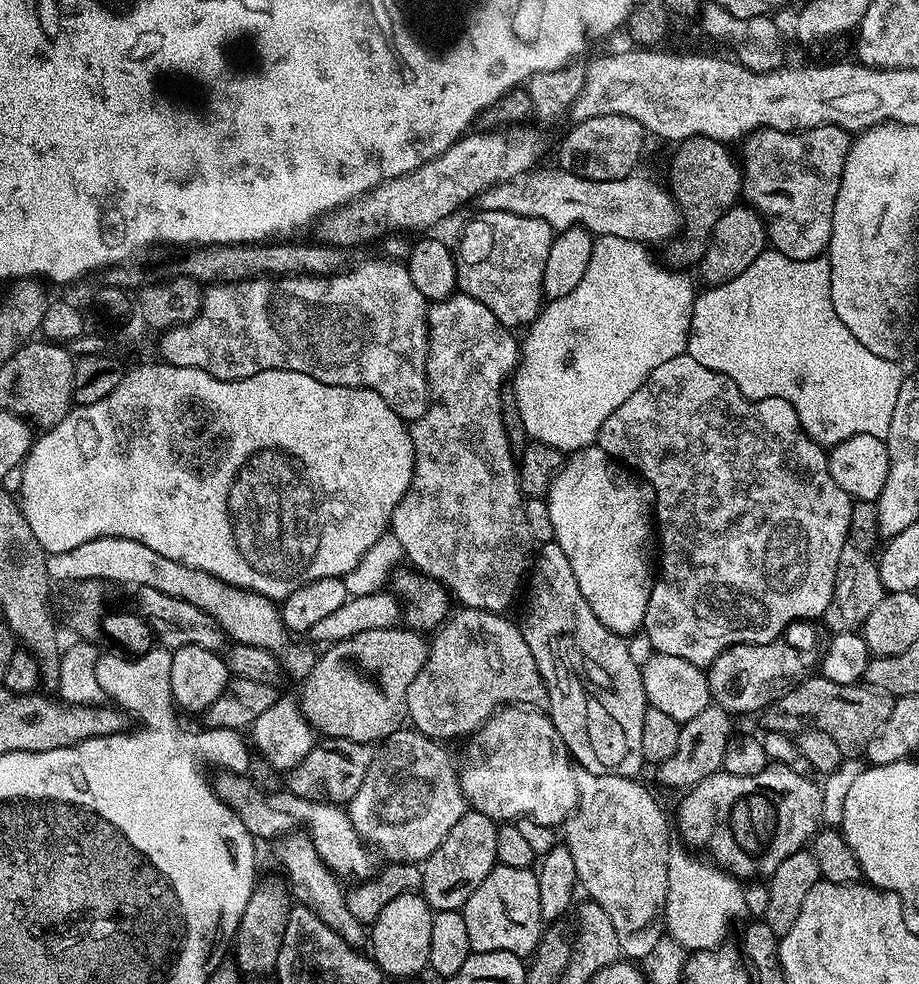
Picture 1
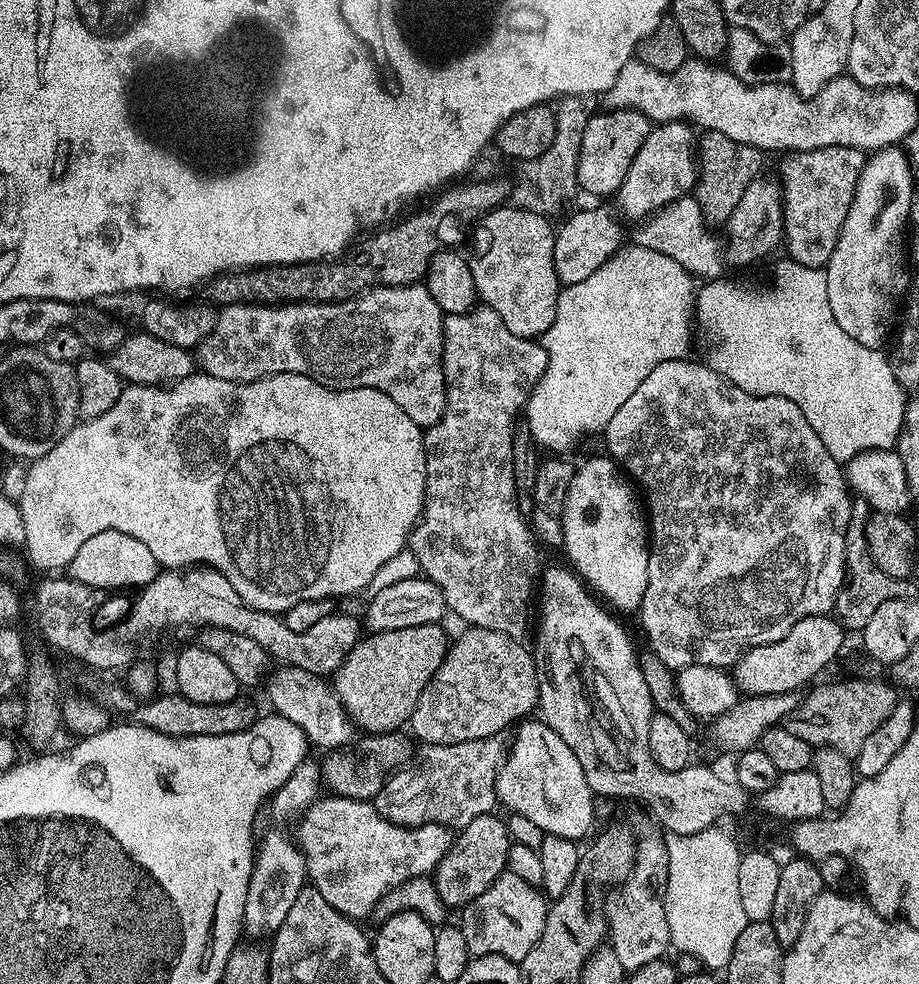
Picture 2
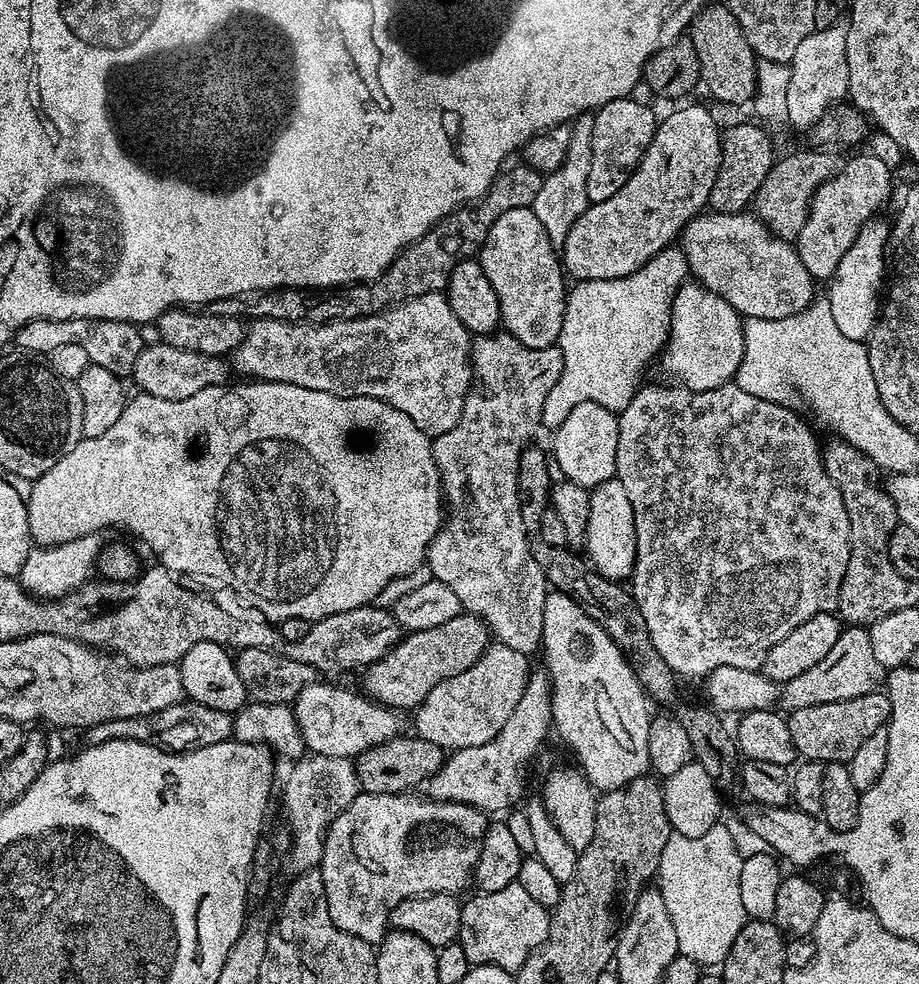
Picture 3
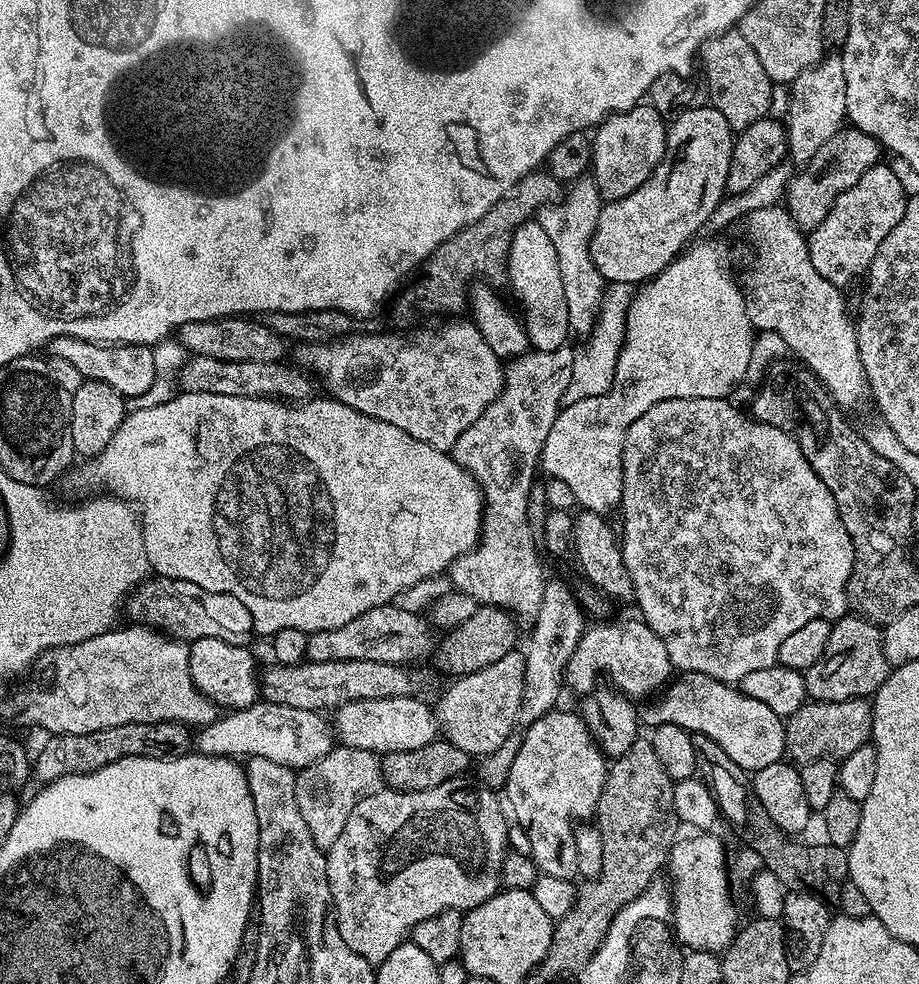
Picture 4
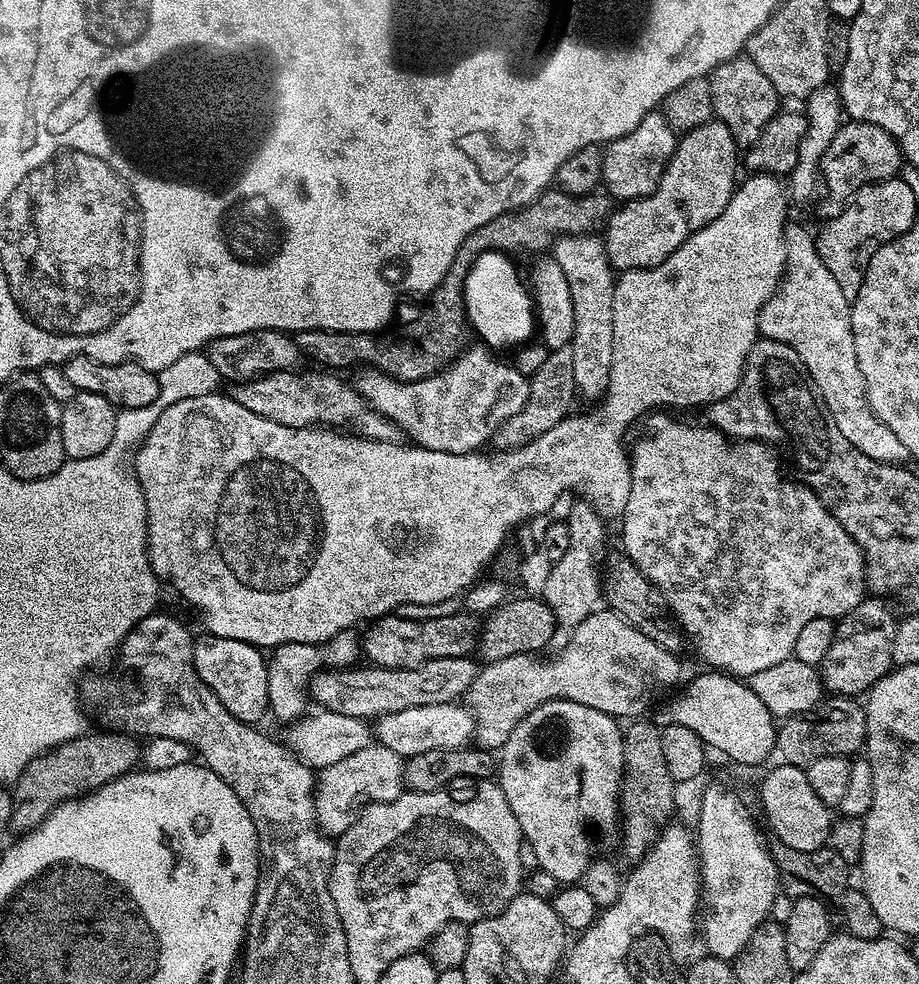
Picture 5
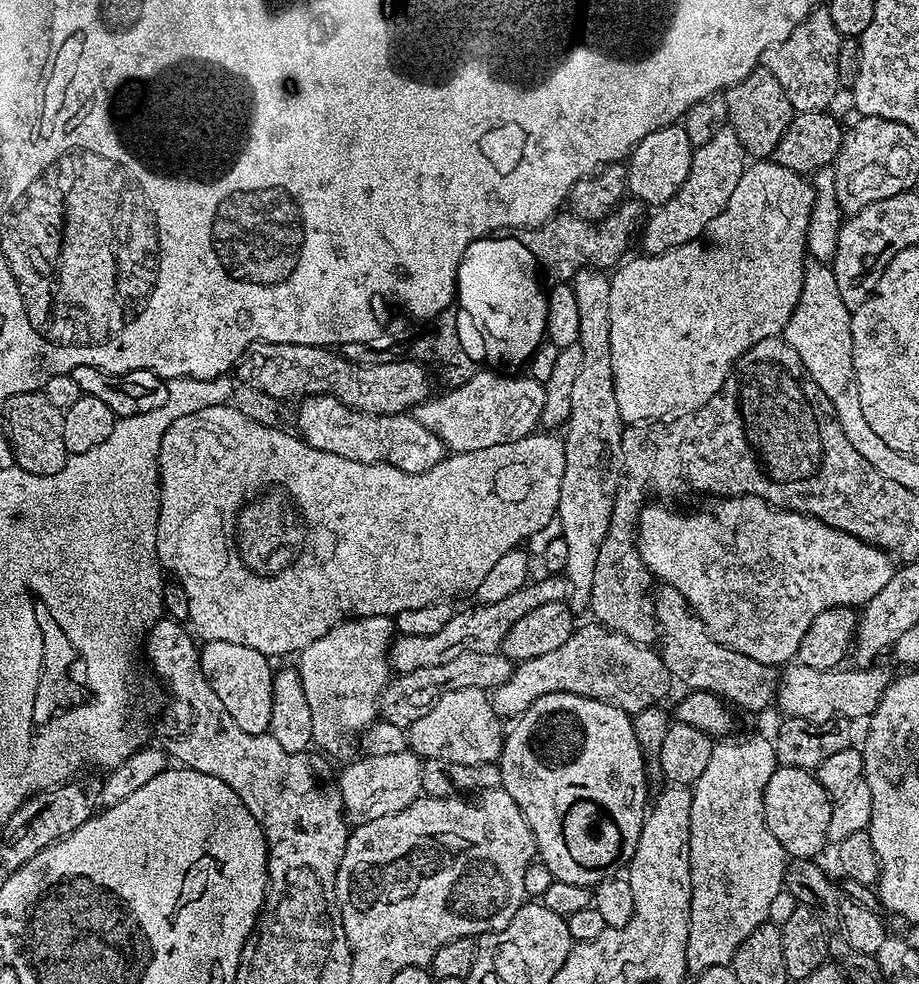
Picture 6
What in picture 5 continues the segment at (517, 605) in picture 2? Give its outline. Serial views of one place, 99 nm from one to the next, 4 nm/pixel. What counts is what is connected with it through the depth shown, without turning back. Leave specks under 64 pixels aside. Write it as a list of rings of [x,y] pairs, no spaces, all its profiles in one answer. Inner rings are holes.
[[[571,347],[549,351],[546,362],[542,362],[540,369],[530,378],[528,405],[518,414],[507,417],[496,429],[495,447],[500,450],[511,450],[537,440],[539,436],[546,434],[546,430],[550,430],[559,420],[569,415],[571,408],[568,407],[572,404],[572,396],[576,395]]]

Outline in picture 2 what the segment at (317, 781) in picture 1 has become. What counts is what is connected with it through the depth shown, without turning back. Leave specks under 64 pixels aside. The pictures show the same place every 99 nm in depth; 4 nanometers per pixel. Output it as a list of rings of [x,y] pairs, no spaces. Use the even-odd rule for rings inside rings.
[[[403,731],[374,732],[353,739],[342,748],[333,748],[322,760],[322,772],[326,777],[329,793],[354,798],[355,800],[375,801],[377,794],[393,772],[405,767],[413,759],[413,741]],[[408,740],[409,741],[408,741]],[[412,743],[412,744],[411,744]],[[412,756],[412,757],[411,757]]]

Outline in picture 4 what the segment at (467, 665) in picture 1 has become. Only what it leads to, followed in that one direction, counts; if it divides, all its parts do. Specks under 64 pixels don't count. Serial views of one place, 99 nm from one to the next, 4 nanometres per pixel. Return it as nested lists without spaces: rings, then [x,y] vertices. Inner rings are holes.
[[[513,650],[510,654],[506,654],[506,658],[498,658],[498,662],[490,662],[490,666],[474,674],[453,679],[451,683],[452,685],[441,694],[440,701],[434,704],[434,715],[443,739],[458,746],[458,750],[466,750],[469,758],[483,758],[494,754],[494,750],[498,750],[505,742],[513,739],[512,727],[517,727],[524,697],[523,651]]]

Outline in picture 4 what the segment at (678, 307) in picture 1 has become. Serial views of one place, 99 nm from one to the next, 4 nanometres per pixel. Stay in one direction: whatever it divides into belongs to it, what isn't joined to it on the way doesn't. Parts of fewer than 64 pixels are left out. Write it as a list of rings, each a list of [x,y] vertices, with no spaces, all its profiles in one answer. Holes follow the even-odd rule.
[[[631,284],[607,285],[604,298],[600,301],[599,313],[592,325],[592,331],[587,337],[588,345],[576,352],[574,374],[568,387],[567,399],[569,401],[602,396],[611,388],[620,347],[624,345],[624,327],[633,295],[634,288]]]

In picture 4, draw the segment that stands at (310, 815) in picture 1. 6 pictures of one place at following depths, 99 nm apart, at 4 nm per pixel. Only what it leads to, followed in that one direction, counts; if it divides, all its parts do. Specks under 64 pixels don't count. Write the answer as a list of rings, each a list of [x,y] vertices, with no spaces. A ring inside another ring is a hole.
[[[447,783],[442,786],[434,786],[430,790],[418,790],[417,792],[381,790],[370,794],[370,798],[362,798],[352,807],[350,818],[346,818],[346,826],[342,826],[342,834],[338,834],[338,842],[334,842],[334,846],[330,846],[326,850],[332,910],[336,917],[338,934],[342,934],[342,942],[346,942],[346,946],[350,946],[350,950],[354,950],[354,954],[366,958],[366,962],[370,962],[374,966],[379,966],[386,958],[390,958],[390,954],[394,954],[397,946],[405,943],[411,937],[412,928],[418,926],[418,922],[422,922],[426,918],[434,918],[451,908],[457,910],[476,908],[501,891],[501,872],[505,855],[510,848],[508,842],[510,820],[502,807],[501,797],[487,786],[481,787],[480,793],[476,793],[472,788],[452,787],[456,786]]]

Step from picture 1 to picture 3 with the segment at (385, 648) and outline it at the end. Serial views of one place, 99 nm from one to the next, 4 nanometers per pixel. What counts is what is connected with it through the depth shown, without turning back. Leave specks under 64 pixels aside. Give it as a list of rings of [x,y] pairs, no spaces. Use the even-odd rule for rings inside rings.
[[[471,614],[455,616],[450,622],[442,622],[442,626],[430,626],[430,630],[408,632],[385,656],[363,669],[363,691],[388,708],[415,710],[438,682],[470,670],[482,658],[489,643],[487,624]]]

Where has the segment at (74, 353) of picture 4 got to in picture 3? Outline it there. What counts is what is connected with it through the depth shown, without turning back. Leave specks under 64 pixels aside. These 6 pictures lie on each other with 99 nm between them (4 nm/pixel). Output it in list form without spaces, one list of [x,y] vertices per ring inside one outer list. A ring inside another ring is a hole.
[[[62,318],[61,320],[31,320],[16,331],[14,344],[21,352],[47,354],[57,346],[82,346],[90,364],[102,366],[121,378],[131,373],[138,354],[146,347],[140,328],[130,322],[117,320],[83,320],[82,318]]]

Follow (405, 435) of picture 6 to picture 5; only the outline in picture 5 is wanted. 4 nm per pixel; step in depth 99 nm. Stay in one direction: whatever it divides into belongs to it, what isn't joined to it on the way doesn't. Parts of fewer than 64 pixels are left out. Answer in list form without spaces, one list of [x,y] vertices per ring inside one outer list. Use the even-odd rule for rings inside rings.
[[[328,370],[300,371],[271,372],[265,376],[257,376],[254,380],[233,383],[230,395],[234,402],[246,406],[246,410],[254,410],[254,414],[262,414],[262,418],[270,418],[270,422],[278,422],[282,426],[331,426],[337,430],[347,430],[353,436],[364,436],[368,440],[401,439],[401,429],[390,418],[371,408],[356,393],[351,383],[343,384],[336,377],[339,375]]]

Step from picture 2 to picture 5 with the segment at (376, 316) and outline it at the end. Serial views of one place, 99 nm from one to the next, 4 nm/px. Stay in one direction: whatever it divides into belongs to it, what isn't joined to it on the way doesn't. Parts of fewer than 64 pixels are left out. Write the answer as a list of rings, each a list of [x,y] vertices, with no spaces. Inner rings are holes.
[[[465,347],[463,351],[440,372],[427,376],[421,380],[396,380],[377,368],[361,367],[355,373],[354,387],[356,393],[367,404],[386,418],[390,418],[401,431],[411,440],[413,445],[429,448],[435,452],[449,452],[450,454],[466,454],[483,449],[484,443],[491,441],[500,427],[502,418],[518,414],[528,405],[530,391],[529,377],[523,376],[511,363],[503,364],[499,355],[493,354],[487,347]]]

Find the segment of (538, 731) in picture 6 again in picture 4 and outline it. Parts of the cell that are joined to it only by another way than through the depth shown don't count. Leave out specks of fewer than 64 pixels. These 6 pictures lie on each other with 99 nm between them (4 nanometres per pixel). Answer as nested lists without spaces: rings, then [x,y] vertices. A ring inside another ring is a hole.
[[[560,711],[547,712],[527,725],[525,732],[528,733],[519,737],[514,766],[510,766],[502,792],[510,812],[512,807],[514,820],[516,815],[515,823],[526,830],[526,838],[530,838],[531,858],[539,871],[545,876],[572,880],[582,863],[582,854],[576,845],[576,820],[588,822],[595,817],[610,764],[583,715]]]

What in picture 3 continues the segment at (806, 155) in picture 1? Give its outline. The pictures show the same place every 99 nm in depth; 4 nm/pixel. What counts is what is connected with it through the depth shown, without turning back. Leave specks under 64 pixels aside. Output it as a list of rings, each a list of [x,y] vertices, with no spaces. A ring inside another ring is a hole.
[[[852,156],[816,188],[806,224],[794,241],[798,258],[802,258],[802,266],[806,266],[813,281],[831,281],[838,270],[838,262],[842,262],[842,254],[854,246],[854,238],[858,238],[862,226],[879,213],[876,211],[887,202],[891,192],[892,172],[880,156]]]

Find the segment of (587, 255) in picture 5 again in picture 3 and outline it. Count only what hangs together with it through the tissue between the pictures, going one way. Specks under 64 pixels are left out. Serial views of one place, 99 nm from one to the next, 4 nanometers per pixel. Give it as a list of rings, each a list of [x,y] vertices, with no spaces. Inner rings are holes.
[[[584,112],[571,121],[571,125],[570,150],[566,150],[566,158],[562,161],[562,166],[544,176],[542,190],[538,190],[531,207],[532,212],[538,214],[538,222],[542,222],[550,242],[557,250],[563,249],[566,234],[570,234],[570,226],[574,226],[574,222],[582,218],[590,203],[586,194],[586,178],[590,175],[594,115],[592,112]]]

